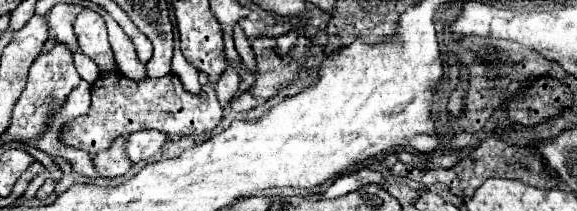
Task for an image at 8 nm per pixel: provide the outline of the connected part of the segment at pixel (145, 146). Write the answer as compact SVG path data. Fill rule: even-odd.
M142 130L128 136L128 156L136 164L140 160L152 158L166 142L170 142L172 136L160 132L160 130Z

